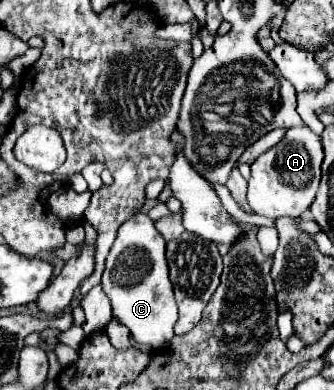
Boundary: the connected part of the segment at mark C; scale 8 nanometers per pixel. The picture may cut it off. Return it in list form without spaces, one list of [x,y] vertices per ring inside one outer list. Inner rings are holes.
[[[137,212],[119,228],[117,240],[105,262],[101,286],[111,300],[113,316],[129,328],[137,344],[159,350],[171,342],[175,336],[173,328],[179,318],[177,304],[165,260],[165,240],[147,214]]]

